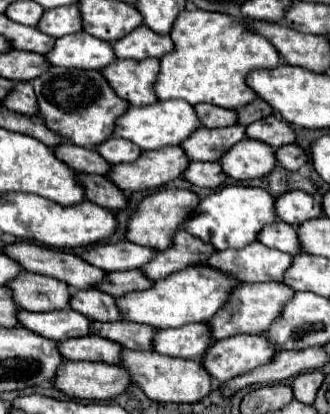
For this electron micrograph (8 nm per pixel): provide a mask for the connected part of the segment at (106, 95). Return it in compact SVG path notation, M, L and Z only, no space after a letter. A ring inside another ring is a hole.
M51 68L49 74L41 74L31 82L39 102L39 114L45 124L61 134L67 142L71 140L83 148L95 148L115 132L115 120L129 110L129 102L119 98L107 78L99 70L79 68Z

